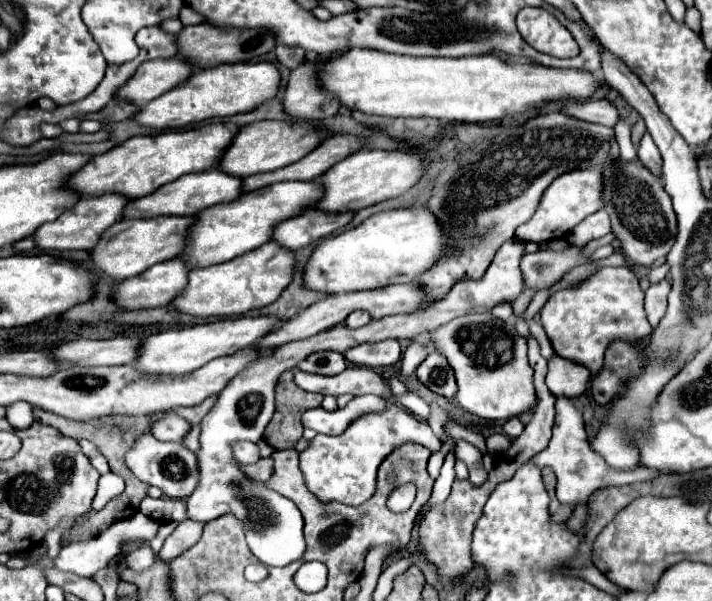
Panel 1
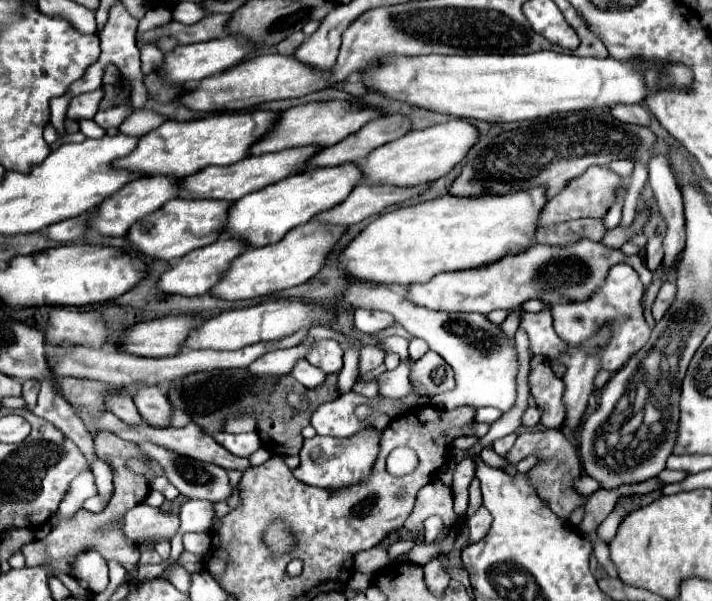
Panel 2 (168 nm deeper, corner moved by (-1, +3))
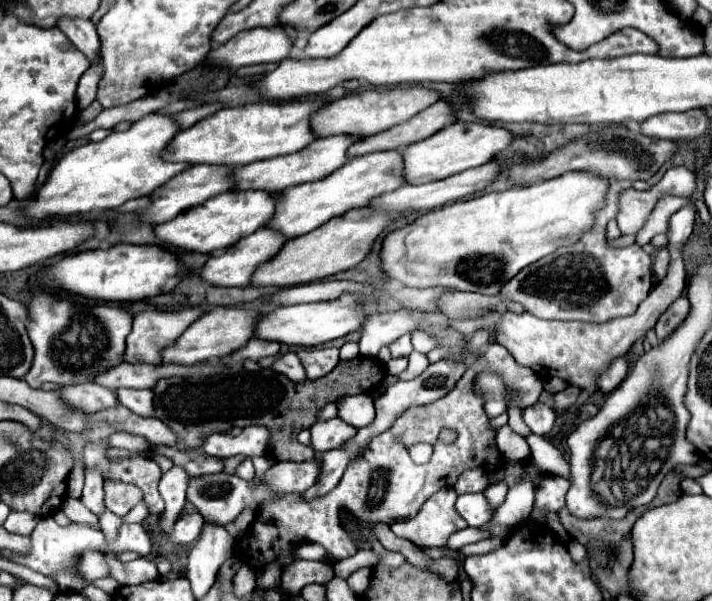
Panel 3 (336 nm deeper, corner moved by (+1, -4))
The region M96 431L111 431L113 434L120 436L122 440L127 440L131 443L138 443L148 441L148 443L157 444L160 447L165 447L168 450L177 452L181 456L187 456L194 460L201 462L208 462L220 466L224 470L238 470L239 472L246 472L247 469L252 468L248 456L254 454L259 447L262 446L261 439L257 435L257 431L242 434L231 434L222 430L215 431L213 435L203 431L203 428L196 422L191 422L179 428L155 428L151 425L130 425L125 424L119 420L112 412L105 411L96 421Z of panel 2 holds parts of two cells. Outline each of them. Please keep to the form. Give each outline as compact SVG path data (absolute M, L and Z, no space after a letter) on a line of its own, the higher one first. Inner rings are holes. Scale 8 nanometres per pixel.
M105 411L96 421L96 431L111 431L113 434L120 436L122 440L127 440L131 443L138 443L142 441L148 441L148 443L157 444L160 447L165 447L168 450L177 452L181 456L187 456L194 460L201 462L208 462L220 466L224 470L238 470L239 472L246 472L247 469L252 468L249 459L239 457L231 454L229 450L223 448L221 444L218 444L212 435L203 431L203 428L196 422L191 422L179 428L155 428L151 425L130 425L125 424L122 420L119 420L118 416L115 416L112 412Z
M222 430L215 431L212 437L223 448L229 450L231 454L239 457L248 458L262 446L261 439L257 431L242 434L231 434Z

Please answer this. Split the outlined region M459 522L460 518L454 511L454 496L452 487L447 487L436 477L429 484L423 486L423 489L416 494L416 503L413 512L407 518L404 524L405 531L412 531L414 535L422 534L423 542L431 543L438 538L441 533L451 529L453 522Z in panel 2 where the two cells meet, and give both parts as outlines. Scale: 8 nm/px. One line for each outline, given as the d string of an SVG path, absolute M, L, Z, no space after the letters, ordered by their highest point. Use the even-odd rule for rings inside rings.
M436 477L416 494L413 512L404 524L405 531L412 531L414 535L423 533L424 520L430 516L440 516L444 526L451 529L451 524L459 522L460 518L454 511L454 496L452 487L447 487Z
M430 516L424 520L423 523L423 542L431 543L435 538L438 538L441 533L448 530L446 526L444 526L442 518L440 516Z

